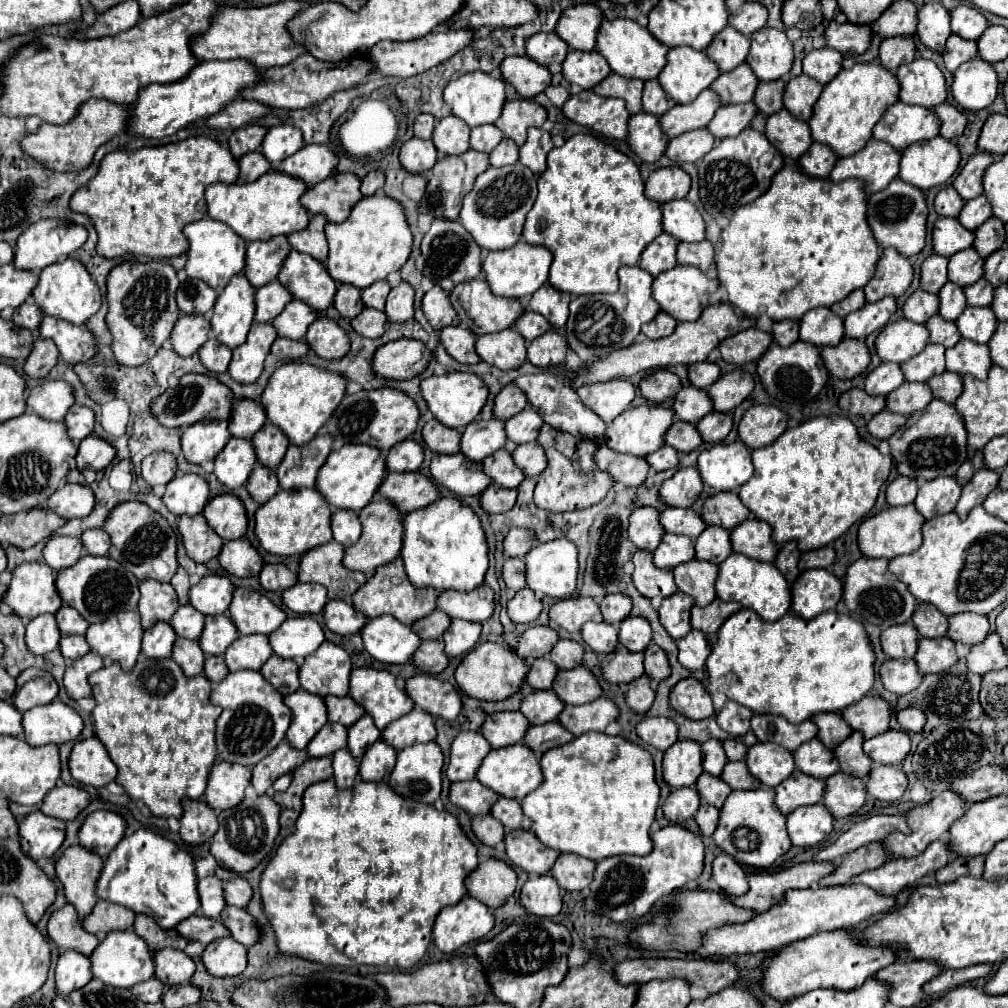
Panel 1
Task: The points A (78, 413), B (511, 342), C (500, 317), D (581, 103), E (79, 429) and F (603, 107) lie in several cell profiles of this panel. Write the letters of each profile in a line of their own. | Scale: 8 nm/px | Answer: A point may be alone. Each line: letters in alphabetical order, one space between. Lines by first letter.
A E
B
C
D F

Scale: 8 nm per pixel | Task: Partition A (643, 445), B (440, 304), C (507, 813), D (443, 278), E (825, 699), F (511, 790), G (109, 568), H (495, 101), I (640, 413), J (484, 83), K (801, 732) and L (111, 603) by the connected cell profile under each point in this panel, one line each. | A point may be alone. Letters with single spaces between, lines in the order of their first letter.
A I
B
C
D
E
F
G L
H J
K

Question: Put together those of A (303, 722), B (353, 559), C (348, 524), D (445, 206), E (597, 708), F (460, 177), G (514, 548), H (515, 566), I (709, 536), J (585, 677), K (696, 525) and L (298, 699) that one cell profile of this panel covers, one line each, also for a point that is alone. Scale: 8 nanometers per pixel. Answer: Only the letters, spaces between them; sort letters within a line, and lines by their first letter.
A L
B
C
D F
E
G
H
I
J
K

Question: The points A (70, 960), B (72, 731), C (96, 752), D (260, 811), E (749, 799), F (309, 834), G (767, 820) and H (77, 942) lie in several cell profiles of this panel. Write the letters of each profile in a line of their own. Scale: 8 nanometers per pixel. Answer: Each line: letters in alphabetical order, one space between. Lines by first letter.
A
B
C
D
E G
F
H

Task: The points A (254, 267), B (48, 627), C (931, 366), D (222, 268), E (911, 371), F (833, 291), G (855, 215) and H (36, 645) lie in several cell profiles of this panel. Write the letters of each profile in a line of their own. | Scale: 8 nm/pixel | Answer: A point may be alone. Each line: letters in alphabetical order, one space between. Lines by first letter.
A
B H
C E
D
F G

